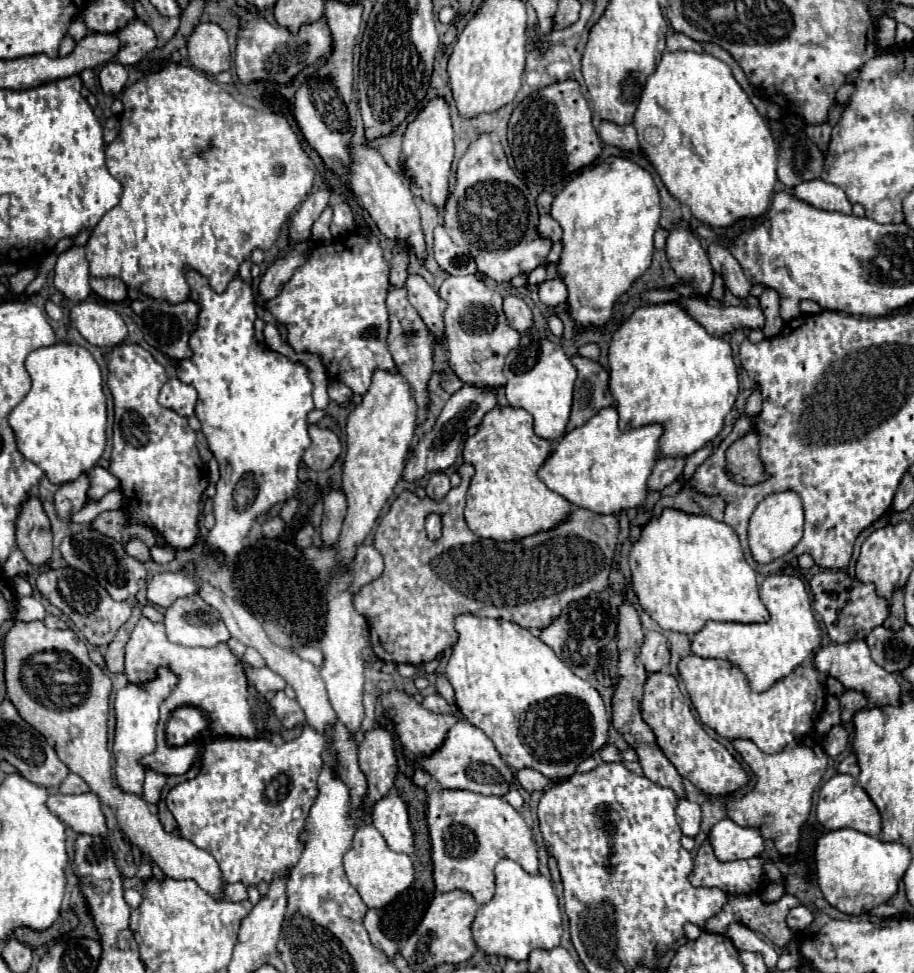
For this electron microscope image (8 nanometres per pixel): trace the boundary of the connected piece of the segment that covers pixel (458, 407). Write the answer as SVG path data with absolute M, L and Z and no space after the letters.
M464 385L462 389L458 389L456 393L452 393L452 397L448 399L446 407L442 409L440 417L436 419L436 425L430 433L426 433L426 437L418 443L416 451L412 453L410 461L404 467L404 479L406 481L416 481L420 477L424 477L426 473L436 473L436 471L446 471L458 457L458 449L462 439L466 437L466 427L478 427L478 423L482 421L482 417L496 407L496 389L494 387L478 387L478 385Z

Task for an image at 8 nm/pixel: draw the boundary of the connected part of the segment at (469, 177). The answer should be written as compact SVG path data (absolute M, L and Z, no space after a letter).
M482 133L458 161L456 187L444 205L444 229L456 245L470 249L478 271L500 283L546 263L552 241L540 237L536 223L538 209L526 183L508 165L498 137Z

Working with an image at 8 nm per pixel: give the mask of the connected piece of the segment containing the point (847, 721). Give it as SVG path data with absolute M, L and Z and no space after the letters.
M846 691L842 697L840 697L840 705L842 705L842 725L848 729L848 731L852 731L854 729L854 721L852 721L852 717L858 713L858 711L862 711L862 709L866 709L868 707L868 701L866 701L866 697L862 695L862 693L858 693L858 691Z

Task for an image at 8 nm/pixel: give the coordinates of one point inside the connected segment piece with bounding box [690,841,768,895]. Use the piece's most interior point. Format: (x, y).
(745, 877)

